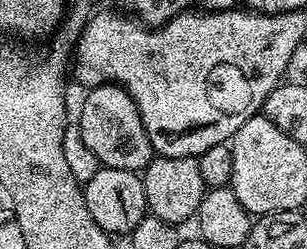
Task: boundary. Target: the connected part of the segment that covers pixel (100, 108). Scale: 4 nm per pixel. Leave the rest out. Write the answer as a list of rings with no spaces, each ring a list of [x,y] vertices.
[[[109,83],[87,88],[85,93],[76,128],[84,143],[88,143],[92,155],[96,155],[99,166],[133,173],[145,170],[156,154],[148,139],[148,131],[144,131],[144,123],[140,119],[134,97],[119,85]]]

